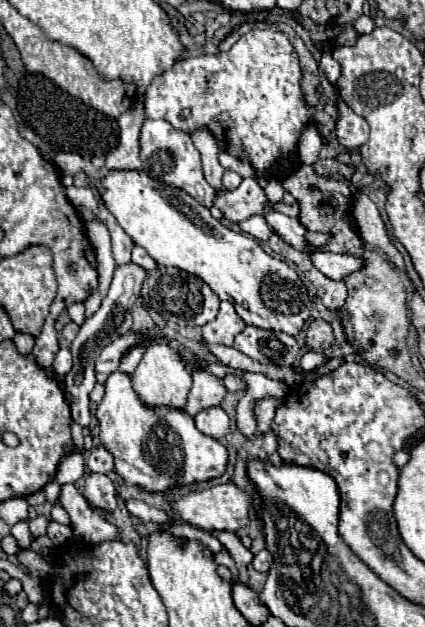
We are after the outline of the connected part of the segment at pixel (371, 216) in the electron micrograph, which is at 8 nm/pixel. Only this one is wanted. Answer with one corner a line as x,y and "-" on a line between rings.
358,191
354,195
354,203
352,203
352,215
356,217
358,229
360,229
360,237
368,243
368,245
378,245
396,267
404,267
402,255
398,253
398,249
392,245
386,227
380,219
380,213
376,209
376,205
370,201
370,197
362,191

